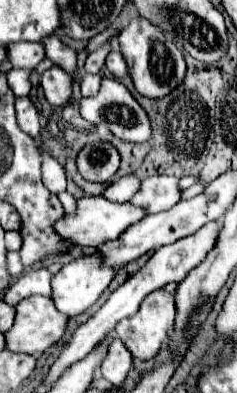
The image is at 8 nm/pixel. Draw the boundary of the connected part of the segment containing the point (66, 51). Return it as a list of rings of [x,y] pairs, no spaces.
[[[51,34],[51,38],[43,38],[43,50],[49,60],[53,60],[57,66],[61,66],[67,74],[73,76],[75,72],[75,62],[77,62],[77,52],[69,46],[65,46],[57,34]]]

